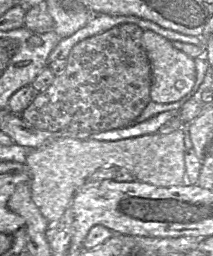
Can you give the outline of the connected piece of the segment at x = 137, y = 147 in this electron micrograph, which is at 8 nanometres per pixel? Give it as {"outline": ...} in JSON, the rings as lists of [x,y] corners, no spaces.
{"outline":[[[183,128],[167,134],[155,133],[118,141],[97,141],[94,139],[76,139],[71,137],[53,138],[48,143],[31,149],[25,164],[30,173],[31,197],[41,214],[49,224],[57,222],[68,208],[77,190],[82,187],[91,174],[101,167],[116,166],[126,168],[138,181],[159,187],[180,186],[186,182],[184,162],[185,144]]]}

